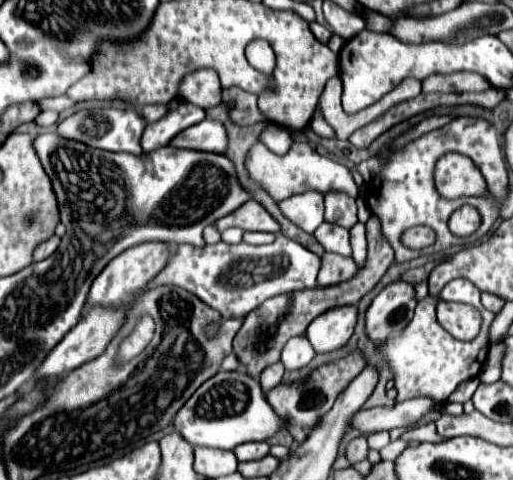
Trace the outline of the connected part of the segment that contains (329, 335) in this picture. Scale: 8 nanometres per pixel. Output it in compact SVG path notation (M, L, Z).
M357 306L333 308L331 312L323 312L319 320L313 320L305 336L311 342L315 354L329 354L343 348L349 342L355 322Z

